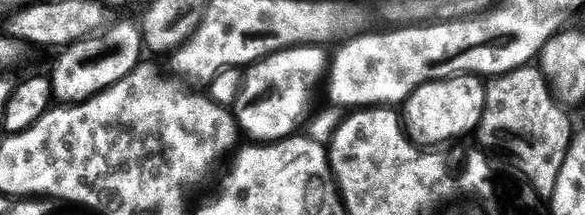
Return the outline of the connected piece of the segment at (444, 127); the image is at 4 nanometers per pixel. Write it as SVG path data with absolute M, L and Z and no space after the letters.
M459 74L456 78L424 83L419 90L414 90L404 103L404 127L410 141L422 148L438 148L441 142L454 144L465 139L462 138L465 134L477 131L486 107L486 87L481 77Z

